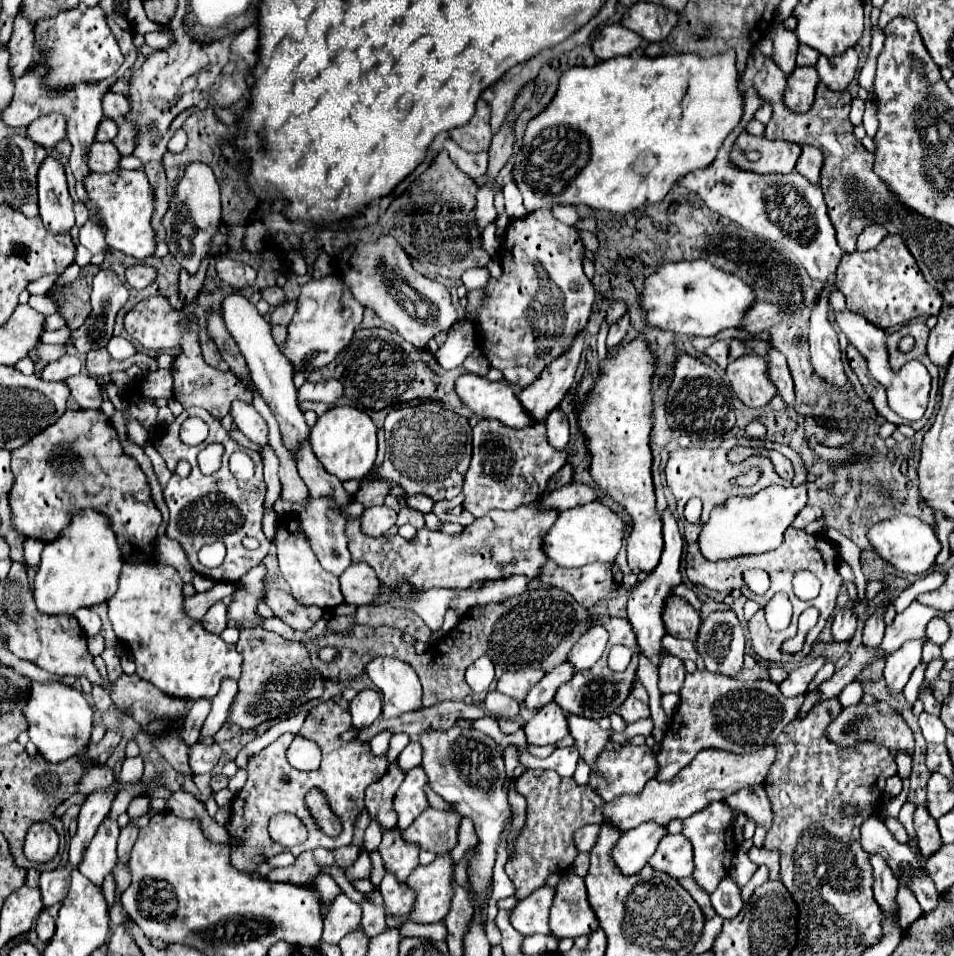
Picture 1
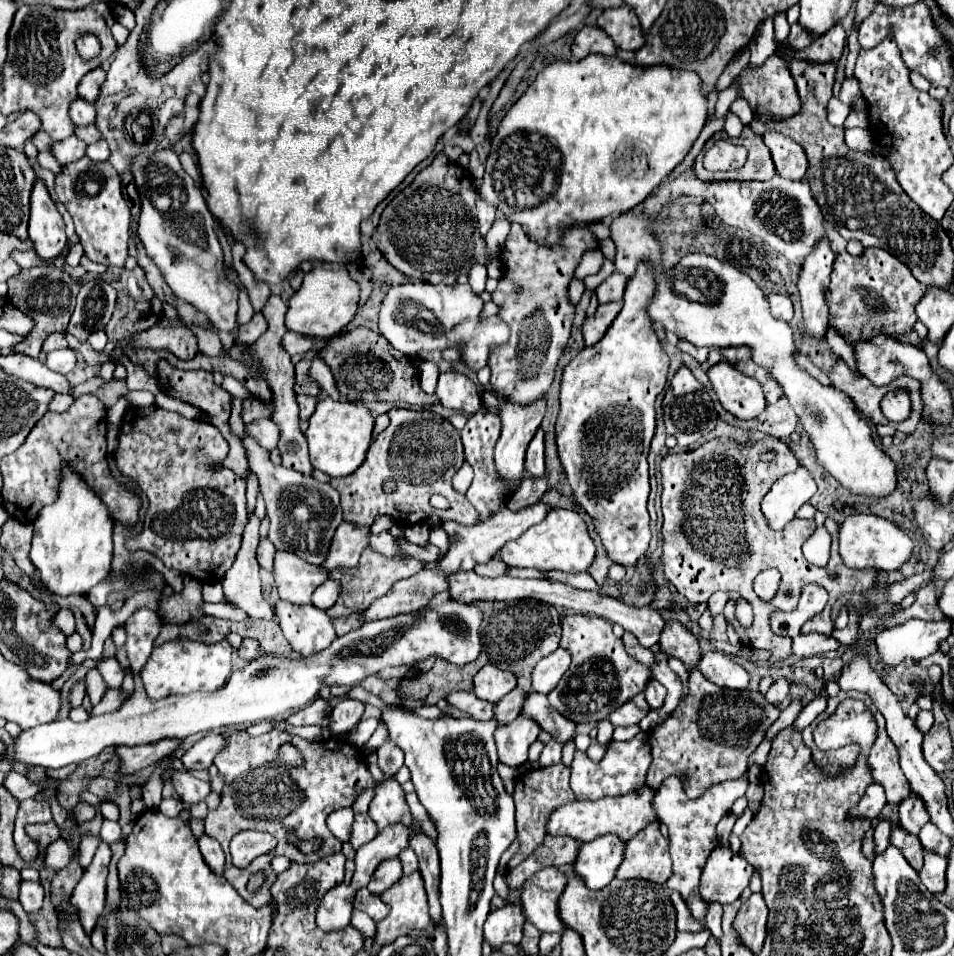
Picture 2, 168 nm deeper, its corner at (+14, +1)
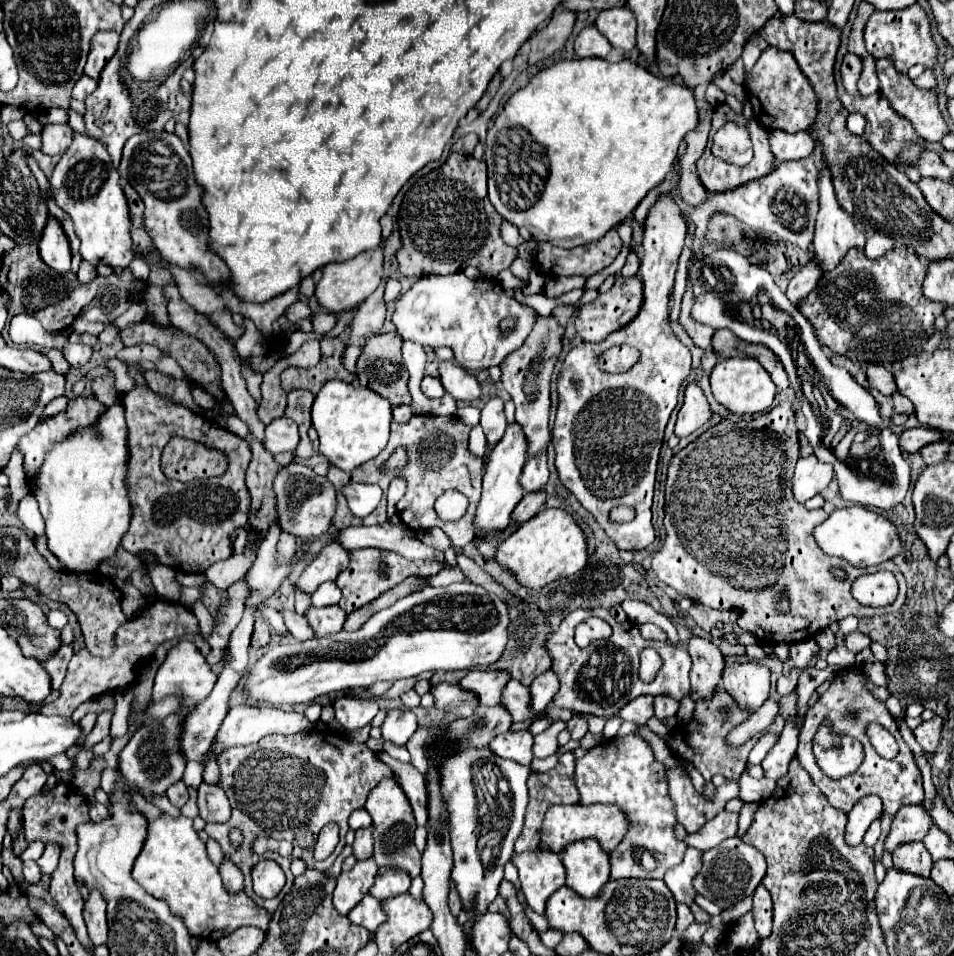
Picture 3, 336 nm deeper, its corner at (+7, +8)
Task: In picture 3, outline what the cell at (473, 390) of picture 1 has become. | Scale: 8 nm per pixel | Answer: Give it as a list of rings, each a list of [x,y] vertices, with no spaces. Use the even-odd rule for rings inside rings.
[[[452,360],[440,362],[440,382],[444,390],[460,402],[474,402],[482,394],[478,378],[466,368],[454,364]]]

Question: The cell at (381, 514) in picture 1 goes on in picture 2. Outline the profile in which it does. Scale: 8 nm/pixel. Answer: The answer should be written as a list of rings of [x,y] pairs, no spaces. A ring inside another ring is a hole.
[[[341,523],[333,535],[323,569],[329,573],[337,567],[355,567],[361,551],[367,547],[369,529],[355,529],[353,523]]]

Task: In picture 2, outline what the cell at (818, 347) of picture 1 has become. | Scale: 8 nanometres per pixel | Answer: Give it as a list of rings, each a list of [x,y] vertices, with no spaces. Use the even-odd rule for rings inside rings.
[[[821,239],[801,265],[799,273],[799,295],[803,305],[805,327],[813,337],[823,337],[827,333],[827,303],[825,289],[829,285],[829,275],[833,269],[837,253],[831,249],[829,239]]]

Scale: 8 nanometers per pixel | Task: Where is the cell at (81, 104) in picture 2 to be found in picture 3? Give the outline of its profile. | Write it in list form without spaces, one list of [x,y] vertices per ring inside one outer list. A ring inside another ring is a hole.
[[[82,76],[82,78],[76,82],[74,90],[72,90],[72,98],[84,102],[84,100],[96,90],[96,86],[98,86],[96,80],[92,80],[92,78],[88,78],[88,76]]]

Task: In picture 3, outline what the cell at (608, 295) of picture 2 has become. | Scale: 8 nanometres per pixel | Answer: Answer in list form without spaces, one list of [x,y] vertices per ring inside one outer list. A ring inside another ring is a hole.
[[[630,252],[628,258],[626,258],[626,264],[624,264],[624,268],[622,268],[622,276],[624,276],[624,278],[628,278],[628,276],[636,276],[638,266],[640,266],[638,256],[636,256],[634,252]]]

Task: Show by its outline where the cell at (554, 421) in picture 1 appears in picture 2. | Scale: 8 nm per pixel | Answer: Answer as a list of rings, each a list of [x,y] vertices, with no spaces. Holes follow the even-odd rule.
[[[539,429],[535,433],[535,439],[529,443],[529,449],[527,449],[527,457],[525,457],[525,471],[531,475],[531,477],[541,477],[545,473],[545,457],[543,457],[543,431]]]

